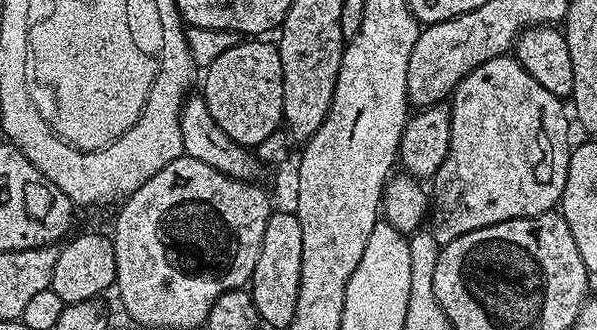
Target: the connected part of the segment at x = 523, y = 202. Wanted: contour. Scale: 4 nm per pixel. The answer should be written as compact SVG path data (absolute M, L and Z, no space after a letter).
M499 55L478 65L457 85L450 96L450 149L446 161L442 161L430 180L430 230L435 241L443 245L474 229L507 219L529 219L559 204L570 154L570 115L565 104L563 107L560 103L563 103L561 96L550 93L550 89L542 89L542 85L522 69L519 61L508 55Z

